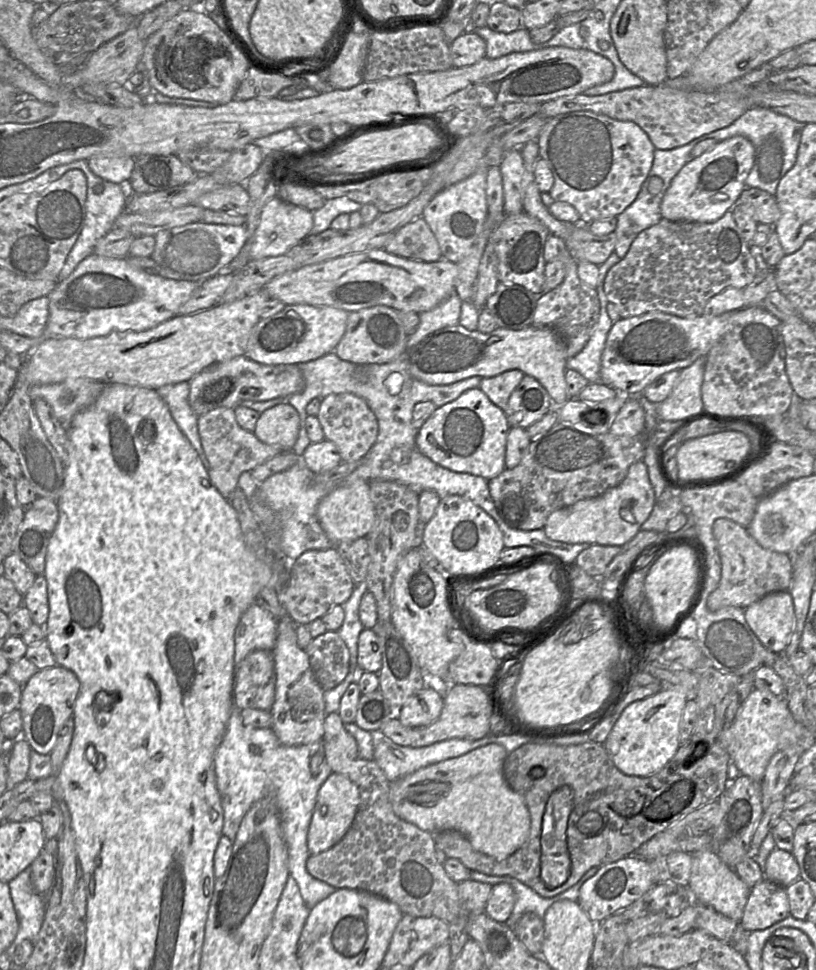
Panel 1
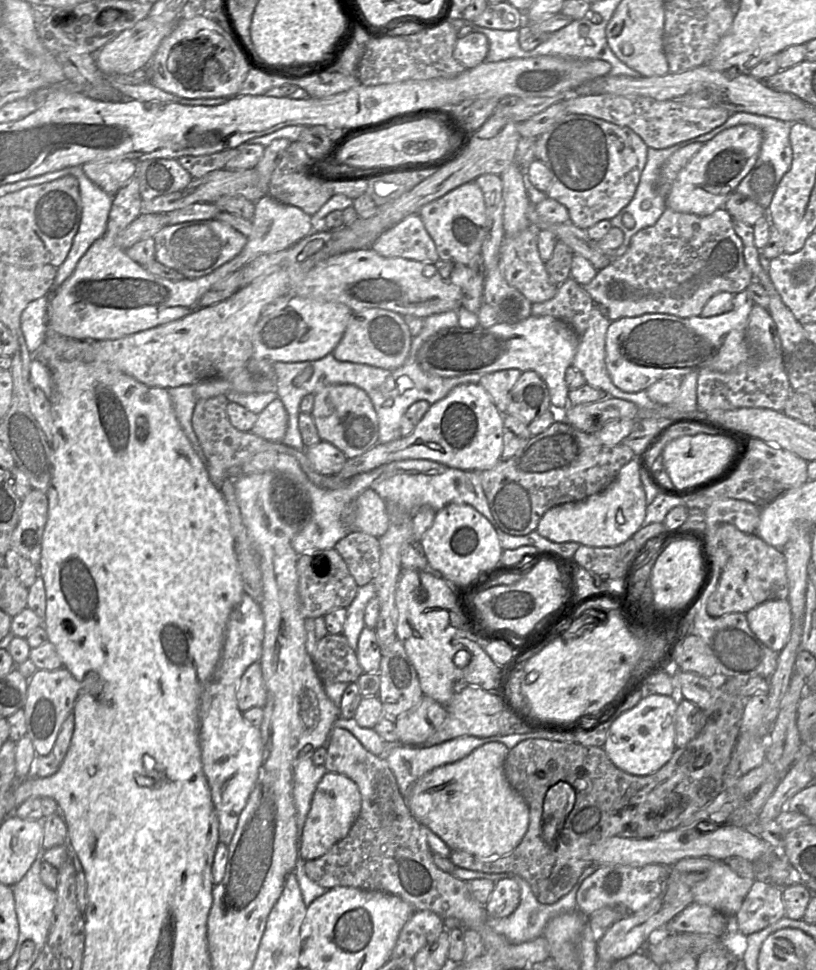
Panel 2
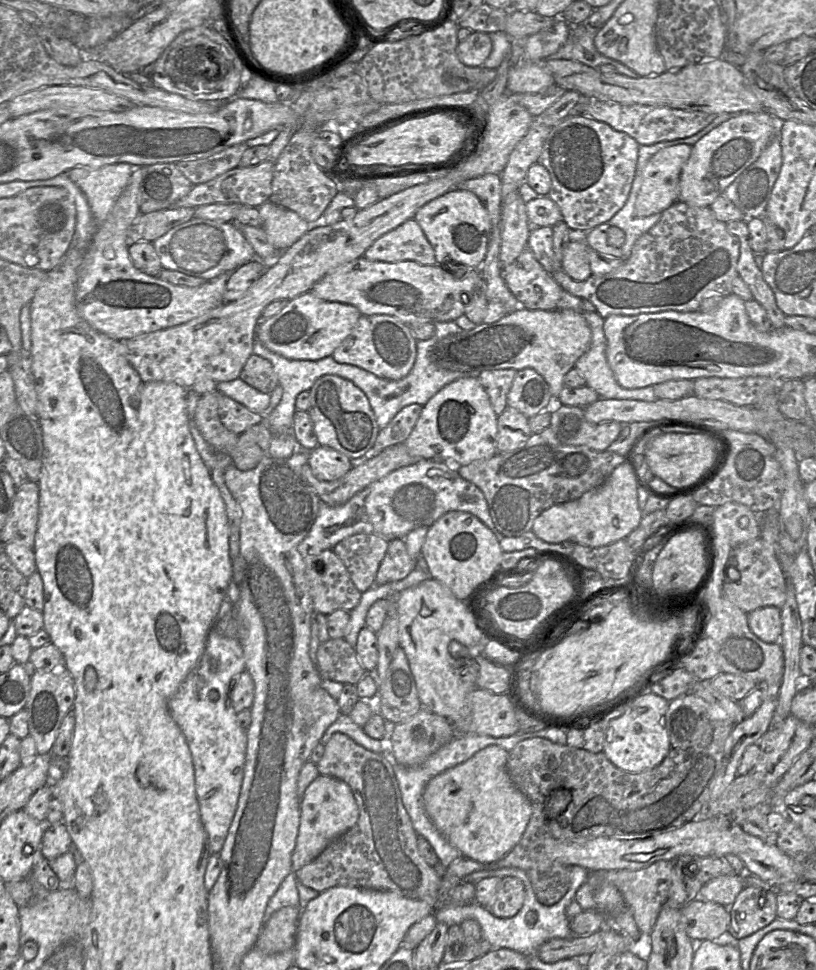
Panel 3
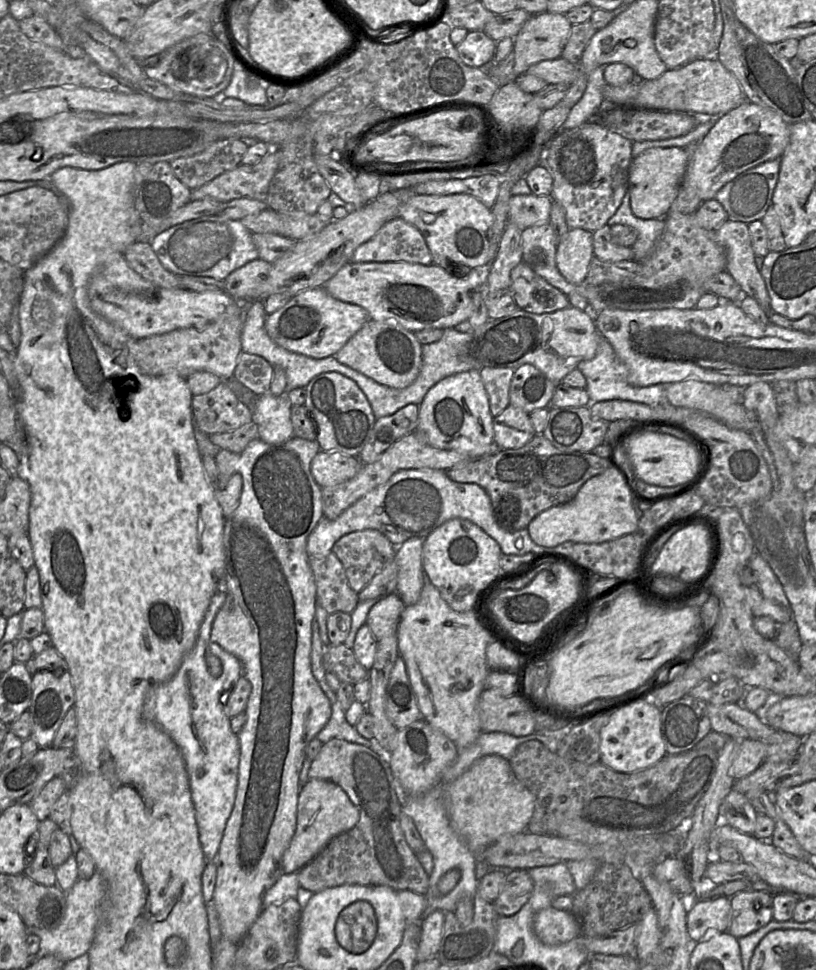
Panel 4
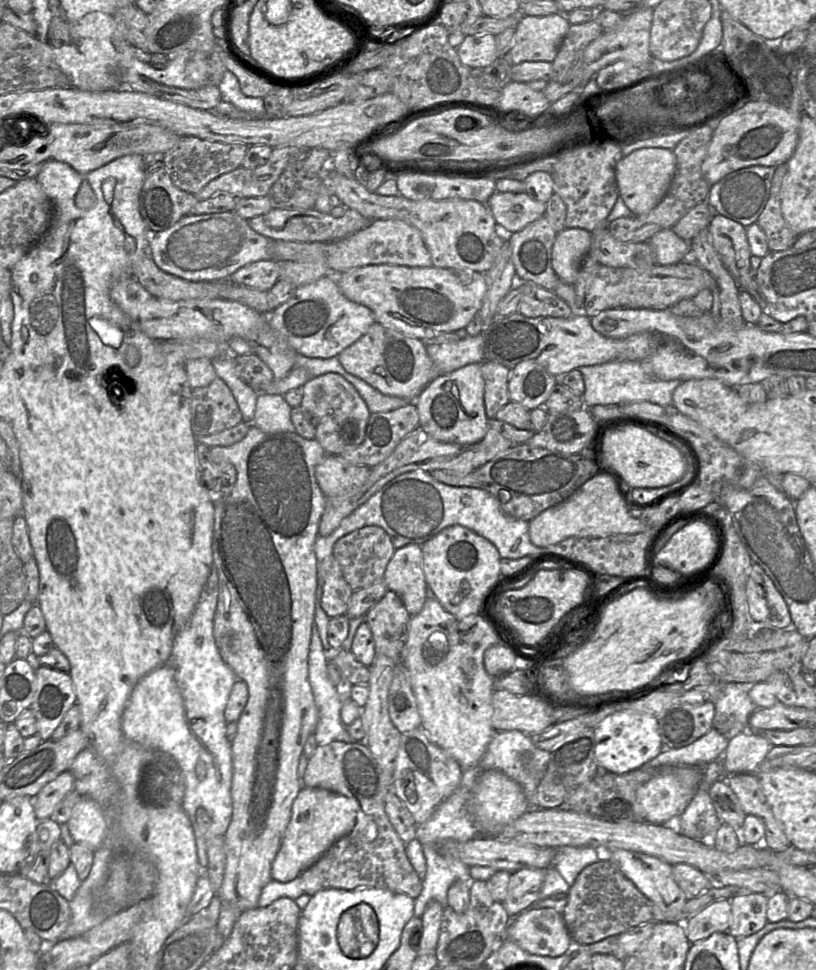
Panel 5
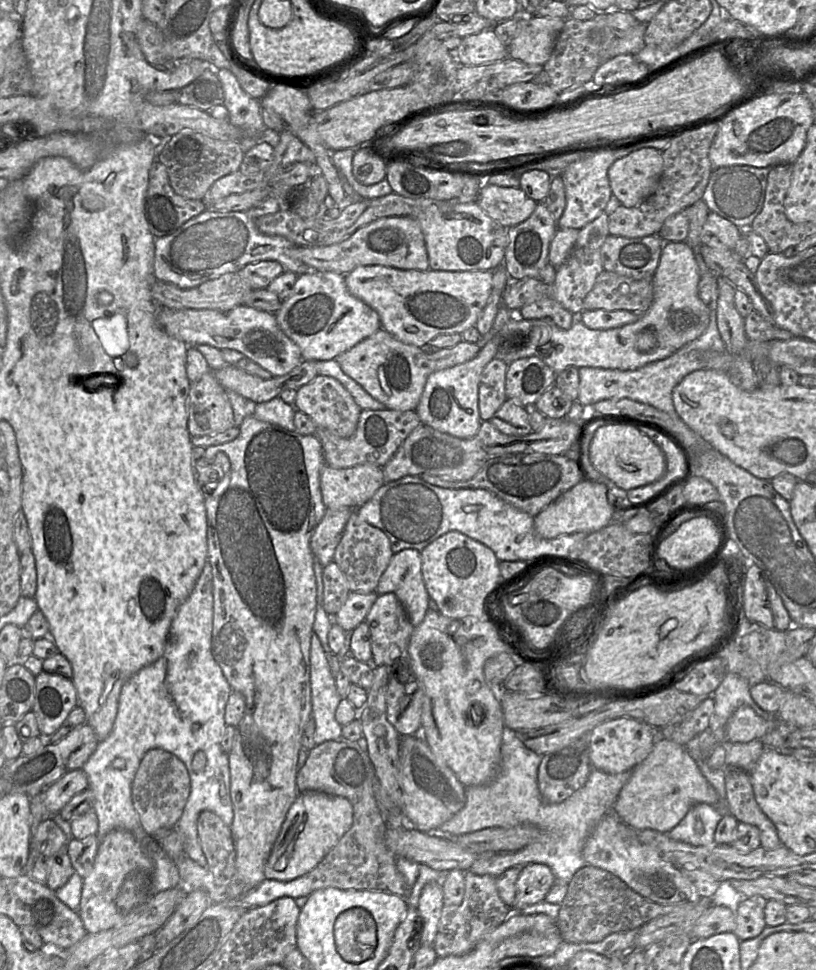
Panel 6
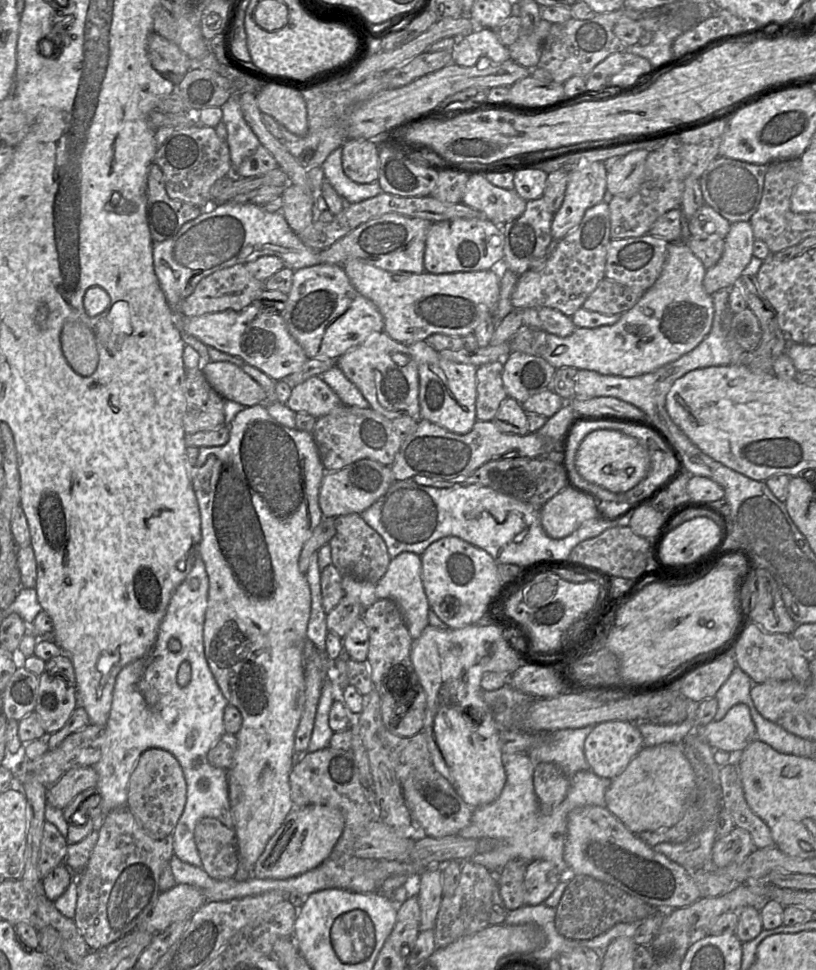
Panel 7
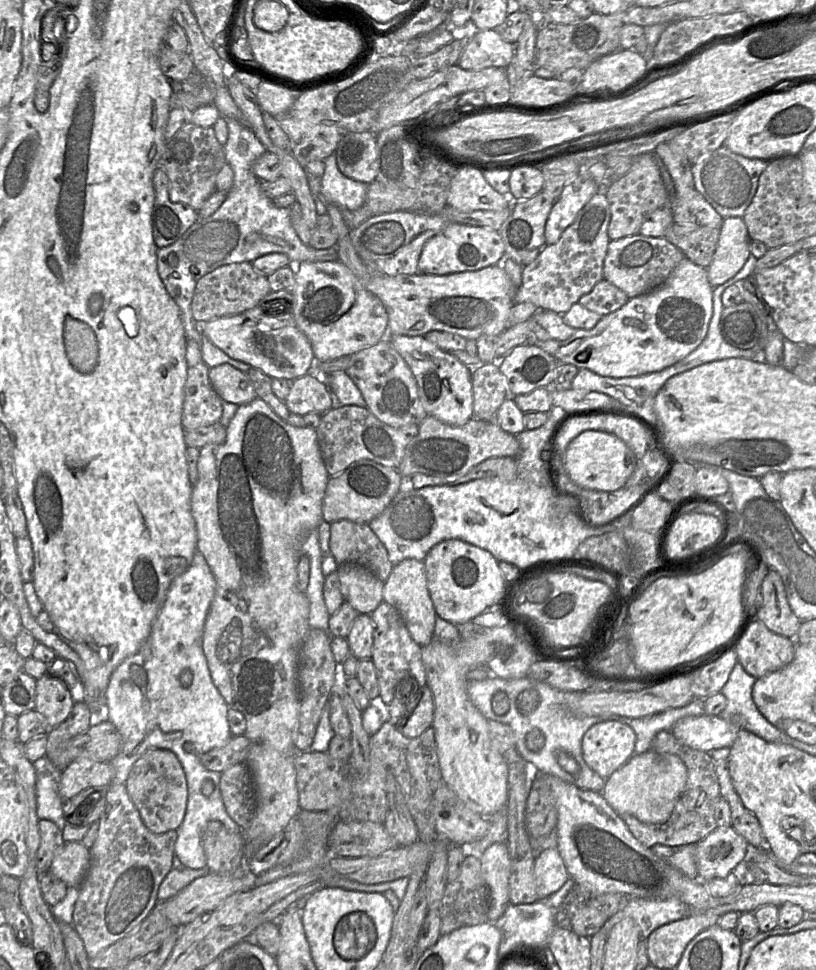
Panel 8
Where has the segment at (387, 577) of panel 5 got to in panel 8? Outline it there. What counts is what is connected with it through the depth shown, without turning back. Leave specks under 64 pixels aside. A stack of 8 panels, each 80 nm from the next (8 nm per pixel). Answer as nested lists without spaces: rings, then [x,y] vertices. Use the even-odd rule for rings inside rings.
[[[405,559],[393,565],[388,579],[384,582],[383,601],[392,605],[399,612],[412,640],[424,647],[434,638],[434,626],[437,618],[427,589],[423,561]]]

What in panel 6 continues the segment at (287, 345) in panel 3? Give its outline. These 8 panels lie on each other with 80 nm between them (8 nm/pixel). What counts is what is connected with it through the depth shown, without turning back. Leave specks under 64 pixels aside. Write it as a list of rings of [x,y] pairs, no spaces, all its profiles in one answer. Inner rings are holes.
[[[308,270],[298,275],[292,295],[273,313],[280,329],[298,346],[303,360],[329,361],[349,350],[381,328],[378,313],[364,301],[352,295],[345,283],[345,275]]]

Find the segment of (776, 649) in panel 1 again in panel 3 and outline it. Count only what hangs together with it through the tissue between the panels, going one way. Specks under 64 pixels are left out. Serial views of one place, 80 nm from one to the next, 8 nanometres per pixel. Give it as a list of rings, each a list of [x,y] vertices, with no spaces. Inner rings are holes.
[[[766,606],[748,613],[751,631],[766,643],[779,643],[782,632],[781,609]]]

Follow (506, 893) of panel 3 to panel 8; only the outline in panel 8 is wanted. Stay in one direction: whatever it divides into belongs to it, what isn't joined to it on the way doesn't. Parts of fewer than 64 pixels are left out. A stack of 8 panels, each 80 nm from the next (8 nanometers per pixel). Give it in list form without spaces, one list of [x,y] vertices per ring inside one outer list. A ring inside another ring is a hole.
[[[556,848],[540,851],[535,857],[534,881],[540,900],[545,900],[557,892],[570,875]]]

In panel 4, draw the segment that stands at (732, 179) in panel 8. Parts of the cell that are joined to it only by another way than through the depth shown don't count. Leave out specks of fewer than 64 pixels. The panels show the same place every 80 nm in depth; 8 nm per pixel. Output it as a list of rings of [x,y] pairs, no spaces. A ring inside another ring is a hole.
[[[780,159],[766,161],[739,174],[723,186],[714,198],[724,207],[729,220],[740,221],[745,224],[761,220],[771,205],[779,172]]]

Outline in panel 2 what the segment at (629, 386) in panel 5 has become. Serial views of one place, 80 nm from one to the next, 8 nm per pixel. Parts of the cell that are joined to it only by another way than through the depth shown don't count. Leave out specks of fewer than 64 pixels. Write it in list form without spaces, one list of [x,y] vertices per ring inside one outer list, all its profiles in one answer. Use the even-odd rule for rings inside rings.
[[[594,307],[588,322],[587,330],[580,336],[580,343],[574,356],[572,367],[579,370],[586,380],[586,384],[603,390],[608,396],[634,403],[642,410],[650,410],[656,405],[646,390],[627,393],[620,390],[612,382],[606,367],[605,345],[606,333],[611,323],[599,310]]]

